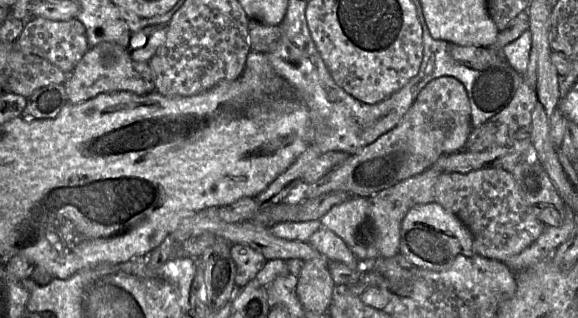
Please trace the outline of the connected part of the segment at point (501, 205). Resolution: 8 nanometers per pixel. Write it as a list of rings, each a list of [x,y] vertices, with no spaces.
[[[488,167],[468,173],[443,173],[435,184],[434,201],[454,214],[472,233],[476,255],[504,261],[520,254],[538,239],[545,228],[522,198],[512,174],[501,167]]]

